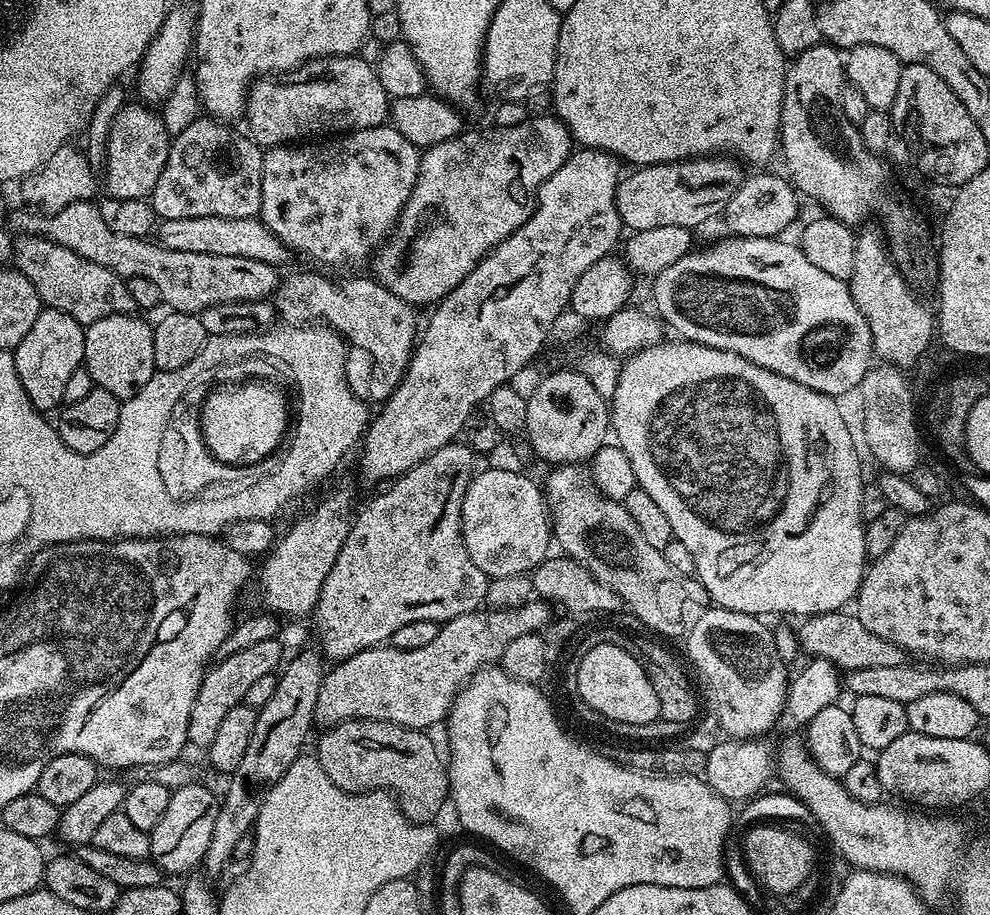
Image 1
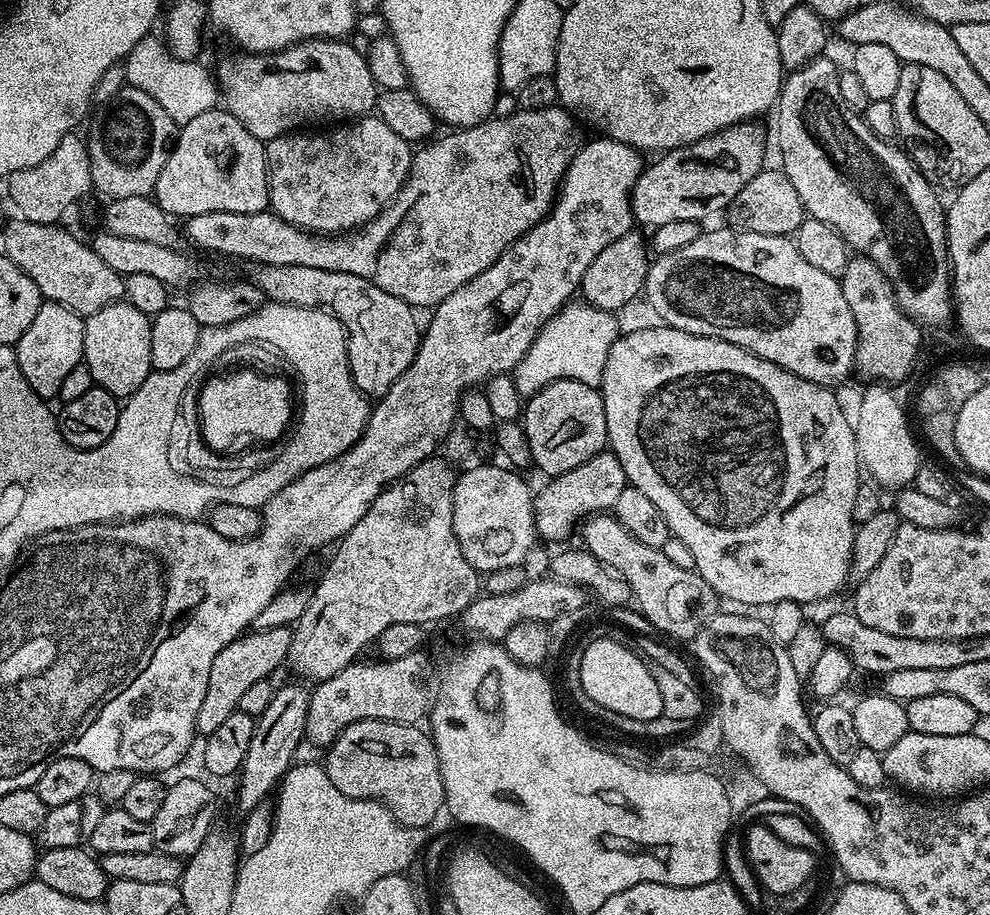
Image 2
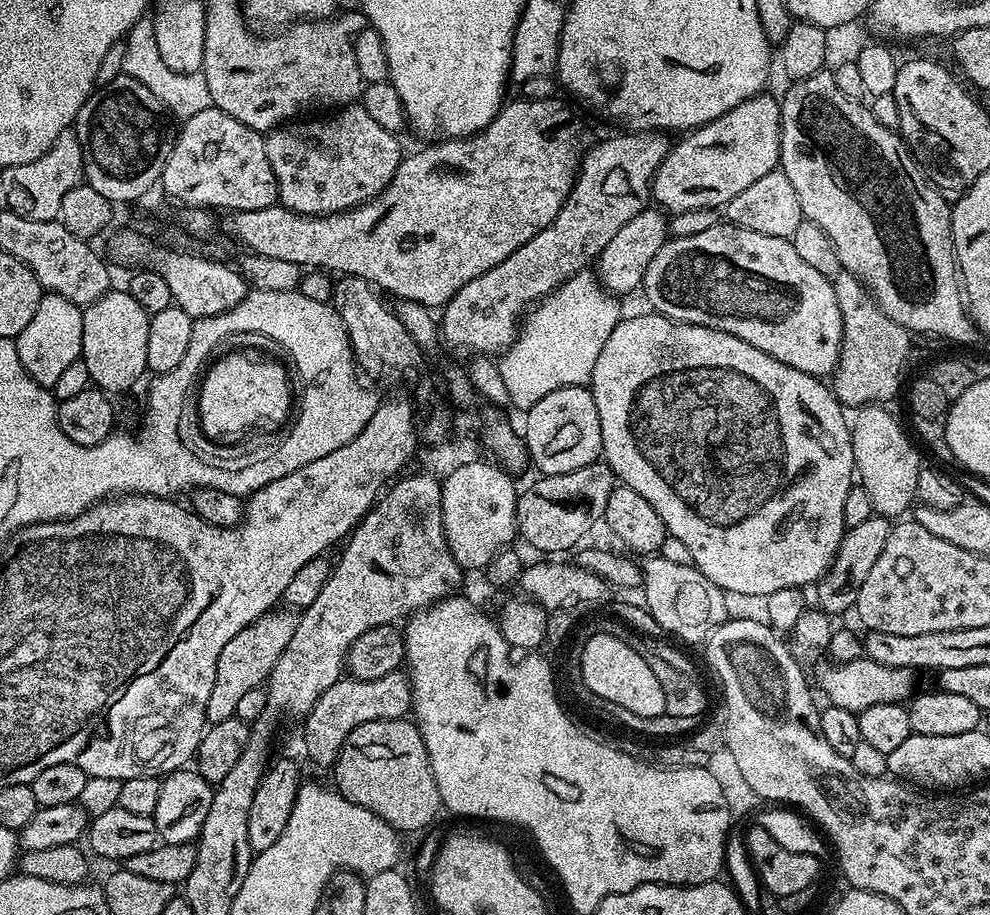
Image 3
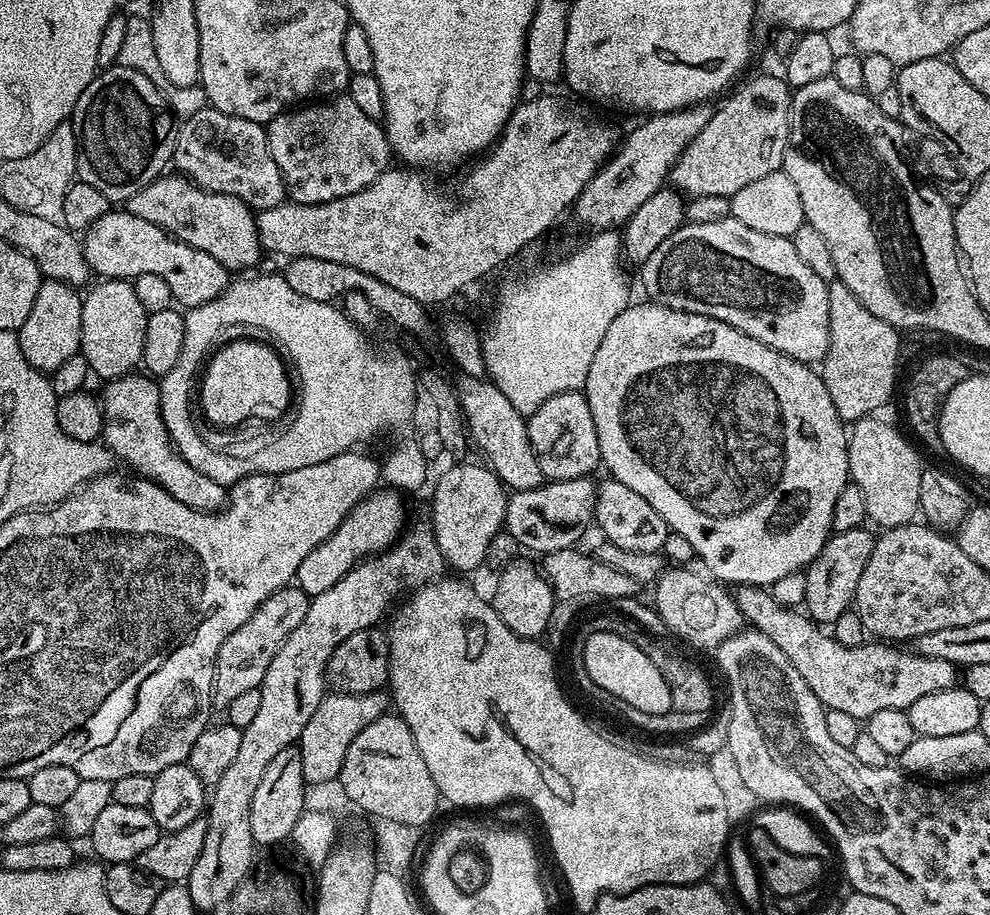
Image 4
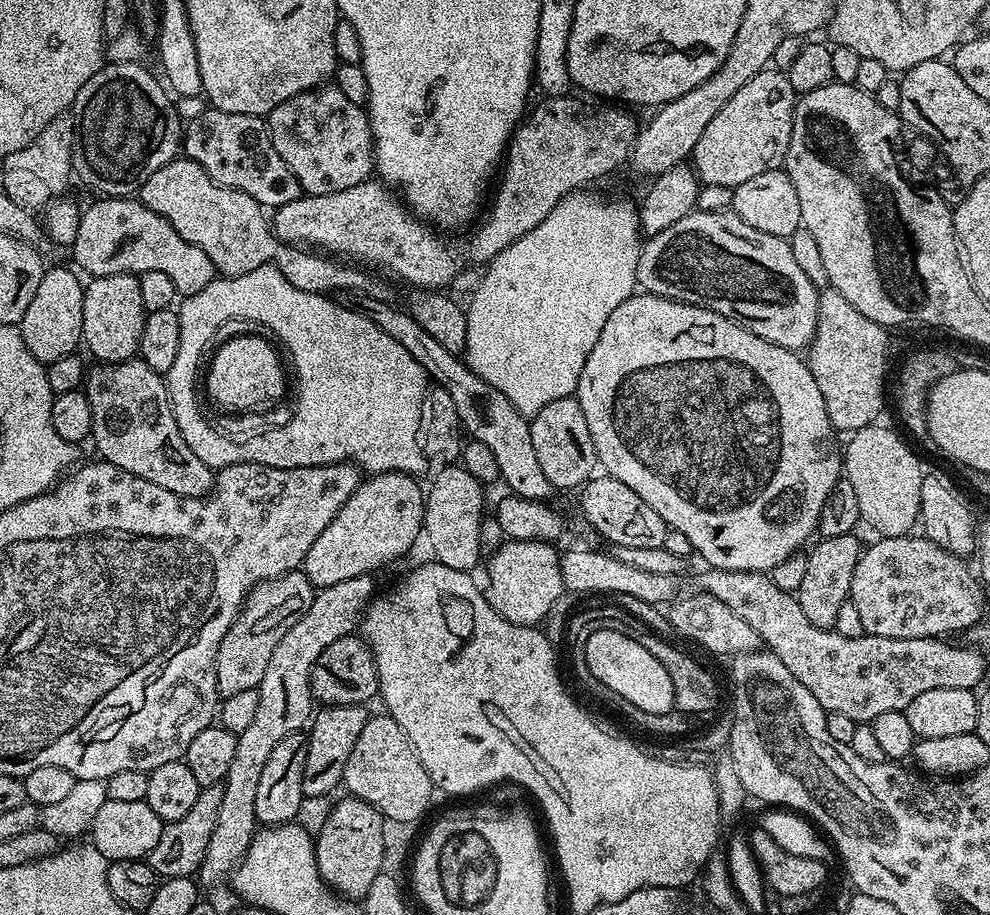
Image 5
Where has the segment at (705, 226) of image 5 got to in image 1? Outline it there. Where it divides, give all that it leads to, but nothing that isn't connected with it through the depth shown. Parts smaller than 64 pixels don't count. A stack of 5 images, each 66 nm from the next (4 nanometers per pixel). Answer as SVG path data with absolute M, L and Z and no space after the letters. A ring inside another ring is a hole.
M729 235L728 240L720 240L709 248L687 252L674 266L666 266L654 278L656 284L652 288L652 300L656 303L655 311L659 319L665 325L673 328L677 337L685 340L693 340L696 344L714 346L718 350L730 350L730 354L738 354L766 370L774 370L774 374L782 374L782 378L790 378L794 382L802 382L802 386L810 386L810 390L818 390L822 394L833 398L841 398L847 392L855 393L859 389L862 378L868 373L874 364L874 353L872 351L872 339L870 338L870 326L866 326L866 318L858 306L854 306L854 298L850 294L847 283L833 278L831 274L825 274L818 270L807 260L806 254L795 243L787 244L784 238L750 238L749 236Z

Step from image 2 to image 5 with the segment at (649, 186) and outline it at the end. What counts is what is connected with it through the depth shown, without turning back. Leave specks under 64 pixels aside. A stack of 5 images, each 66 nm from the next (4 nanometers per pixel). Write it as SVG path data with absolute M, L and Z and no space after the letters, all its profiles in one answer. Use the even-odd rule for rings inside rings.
M769 66L754 74L754 78L710 118L706 130L702 130L702 138L698 138L698 146L694 146L690 164L700 177L701 185L737 188L758 174L780 168L790 146L797 99L798 94L783 71Z

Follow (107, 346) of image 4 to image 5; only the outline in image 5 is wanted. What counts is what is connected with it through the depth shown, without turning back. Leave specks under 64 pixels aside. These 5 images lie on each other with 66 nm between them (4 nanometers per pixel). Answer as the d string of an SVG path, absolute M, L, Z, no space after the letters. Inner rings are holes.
M123 272L89 279L82 306L83 347L88 347L100 362L116 363L133 359L140 346L145 315L139 275Z

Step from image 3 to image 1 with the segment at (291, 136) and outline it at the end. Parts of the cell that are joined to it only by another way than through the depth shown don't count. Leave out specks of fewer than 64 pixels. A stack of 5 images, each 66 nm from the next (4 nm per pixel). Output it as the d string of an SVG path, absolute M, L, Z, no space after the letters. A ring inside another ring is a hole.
M391 126L356 130L325 139L323 142L300 142L295 146L269 148L265 151L262 162L262 202L259 219L263 220L265 226L293 253L301 252L302 255L309 256L310 259L317 260L318 263L325 264L328 268L360 268L367 260L369 263L375 257L384 241L392 235L392 229L395 228L396 221L400 219L402 210L416 185L421 155L421 149L406 142L406 138L402 138L402 134L398 134L398 130Z

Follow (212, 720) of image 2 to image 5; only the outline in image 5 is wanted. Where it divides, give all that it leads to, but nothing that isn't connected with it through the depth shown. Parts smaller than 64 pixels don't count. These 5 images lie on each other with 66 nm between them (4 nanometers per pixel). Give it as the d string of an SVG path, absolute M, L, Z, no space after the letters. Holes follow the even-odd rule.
M303 571L286 572L272 580L261 580L254 585L244 599L236 620L226 630L216 655L216 690L221 697L242 694L242 690L259 689L262 674L266 674L266 666L278 642L306 610L310 610L310 602L314 589Z

